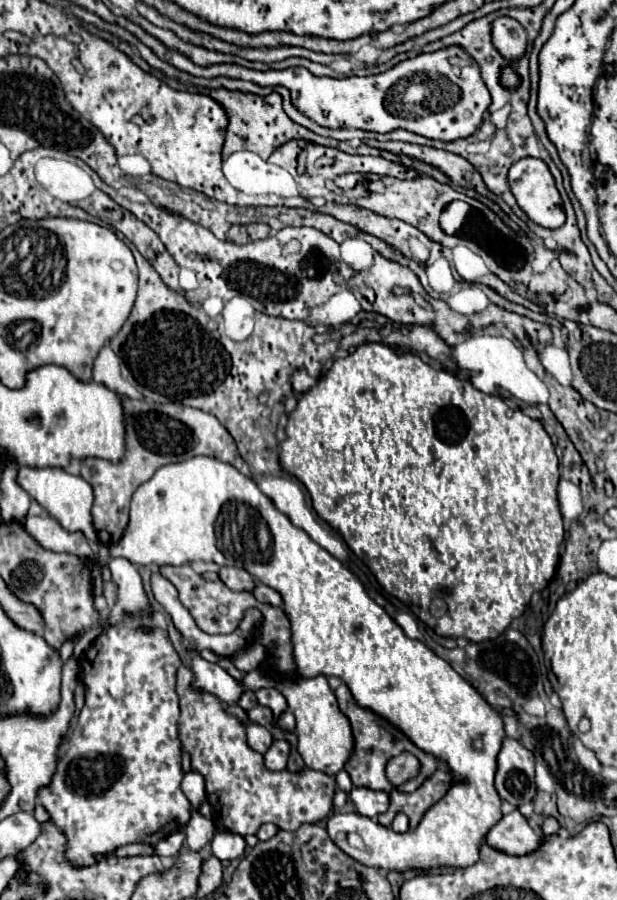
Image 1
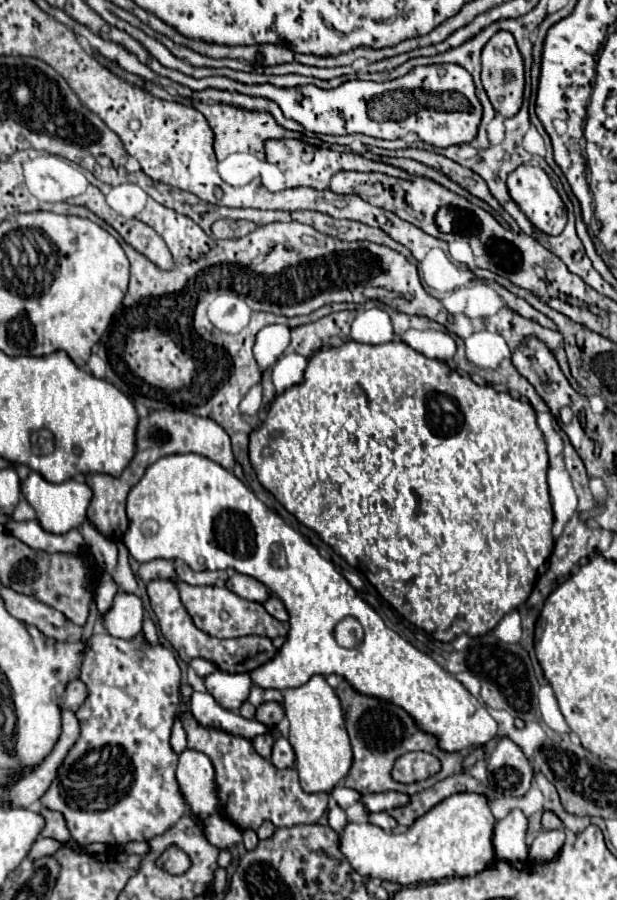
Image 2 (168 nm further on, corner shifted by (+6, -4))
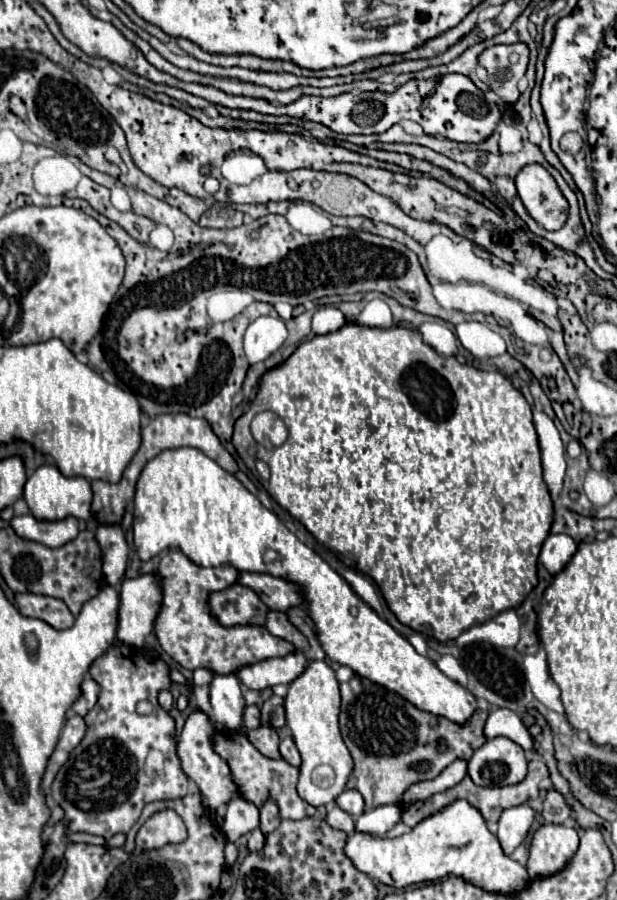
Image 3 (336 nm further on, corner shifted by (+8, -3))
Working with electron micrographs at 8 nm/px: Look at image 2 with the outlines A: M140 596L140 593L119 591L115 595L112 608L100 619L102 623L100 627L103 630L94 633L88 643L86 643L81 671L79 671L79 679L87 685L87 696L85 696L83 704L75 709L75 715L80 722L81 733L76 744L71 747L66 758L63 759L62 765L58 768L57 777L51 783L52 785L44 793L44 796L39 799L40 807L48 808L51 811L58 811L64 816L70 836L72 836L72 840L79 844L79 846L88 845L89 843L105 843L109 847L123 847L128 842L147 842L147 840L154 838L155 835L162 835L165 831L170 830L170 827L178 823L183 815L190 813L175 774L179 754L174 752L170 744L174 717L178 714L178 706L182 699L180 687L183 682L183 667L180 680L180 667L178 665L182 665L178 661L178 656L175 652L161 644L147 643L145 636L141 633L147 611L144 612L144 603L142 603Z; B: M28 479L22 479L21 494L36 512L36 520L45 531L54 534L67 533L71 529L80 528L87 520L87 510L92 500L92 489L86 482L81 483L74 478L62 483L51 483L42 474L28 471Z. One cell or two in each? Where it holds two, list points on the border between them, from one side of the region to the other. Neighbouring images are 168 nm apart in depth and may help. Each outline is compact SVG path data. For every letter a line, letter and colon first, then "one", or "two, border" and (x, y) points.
A: two, border (103, 630), (120, 638), (131, 638), (140, 633)
B: one

